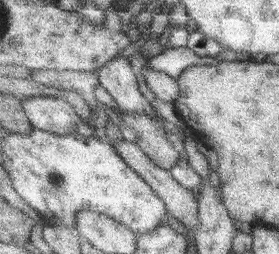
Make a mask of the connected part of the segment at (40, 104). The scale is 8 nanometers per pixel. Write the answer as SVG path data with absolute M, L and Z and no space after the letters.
M34 96L24 98L23 104L35 129L69 135L77 132L77 124L82 120L67 99Z

